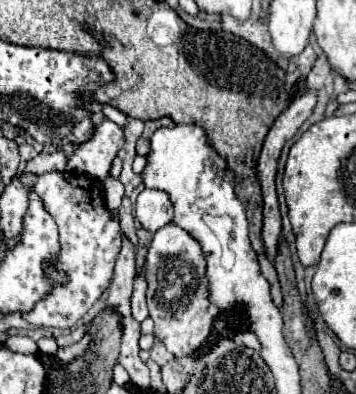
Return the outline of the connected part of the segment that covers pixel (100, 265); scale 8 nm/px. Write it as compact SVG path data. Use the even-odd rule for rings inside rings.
M72 172L42 174L34 184L34 190L40 194L44 208L54 216L58 224L62 250L56 266L58 270L70 274L70 282L66 286L56 286L52 294L34 306L34 310L22 316L34 326L72 328L100 298L112 280L114 262L122 246L120 226L104 206L102 186L88 176Z

